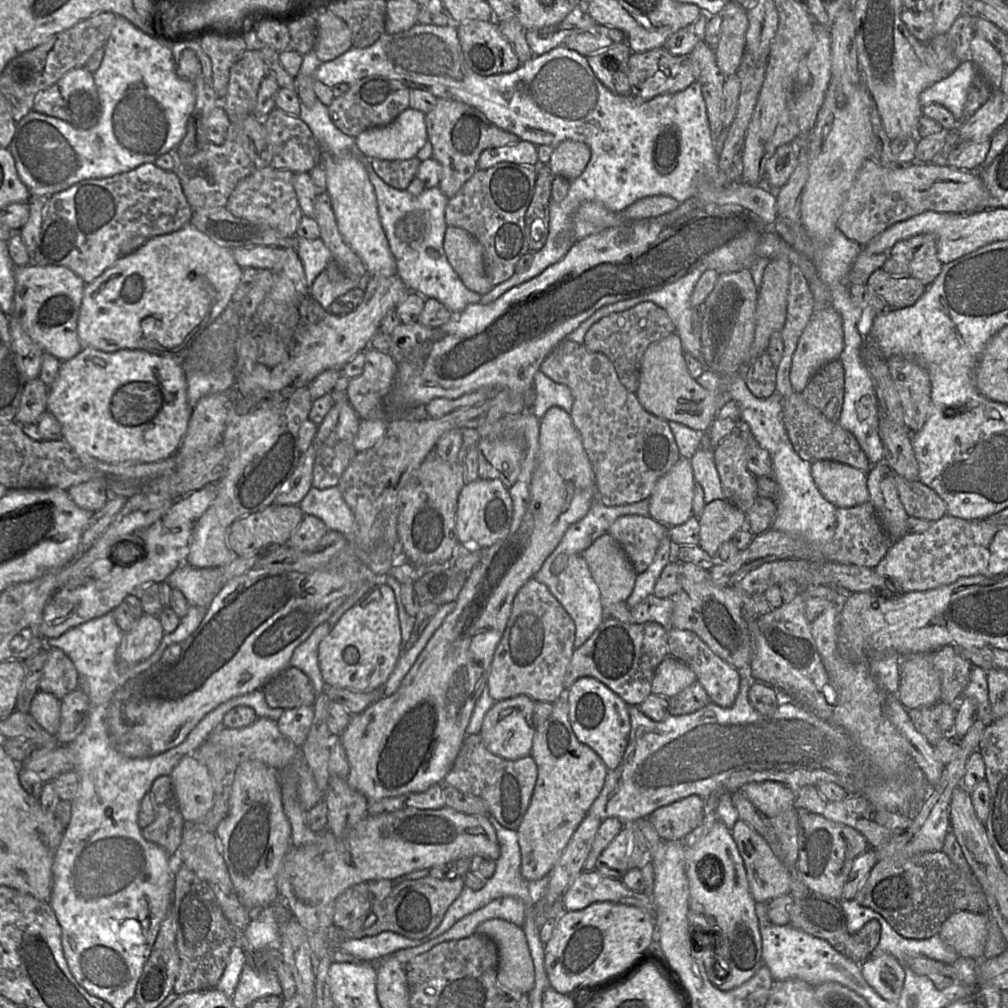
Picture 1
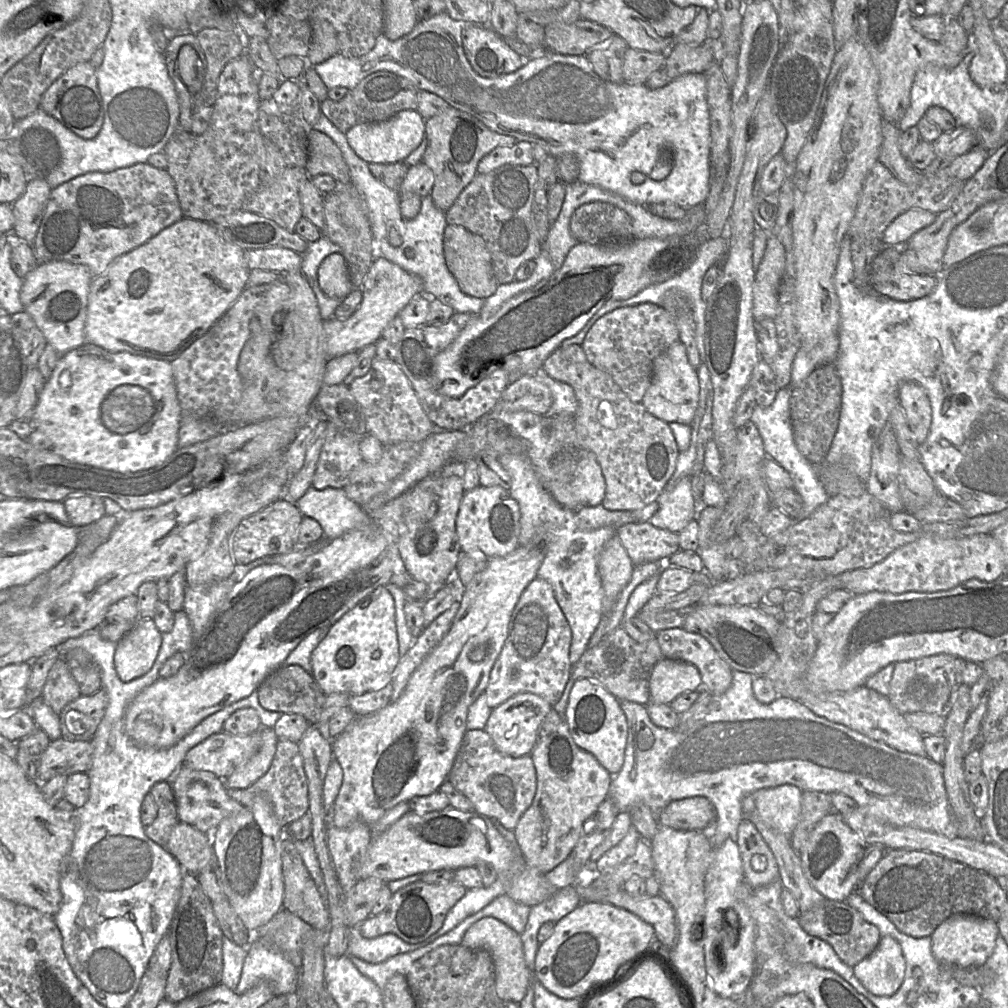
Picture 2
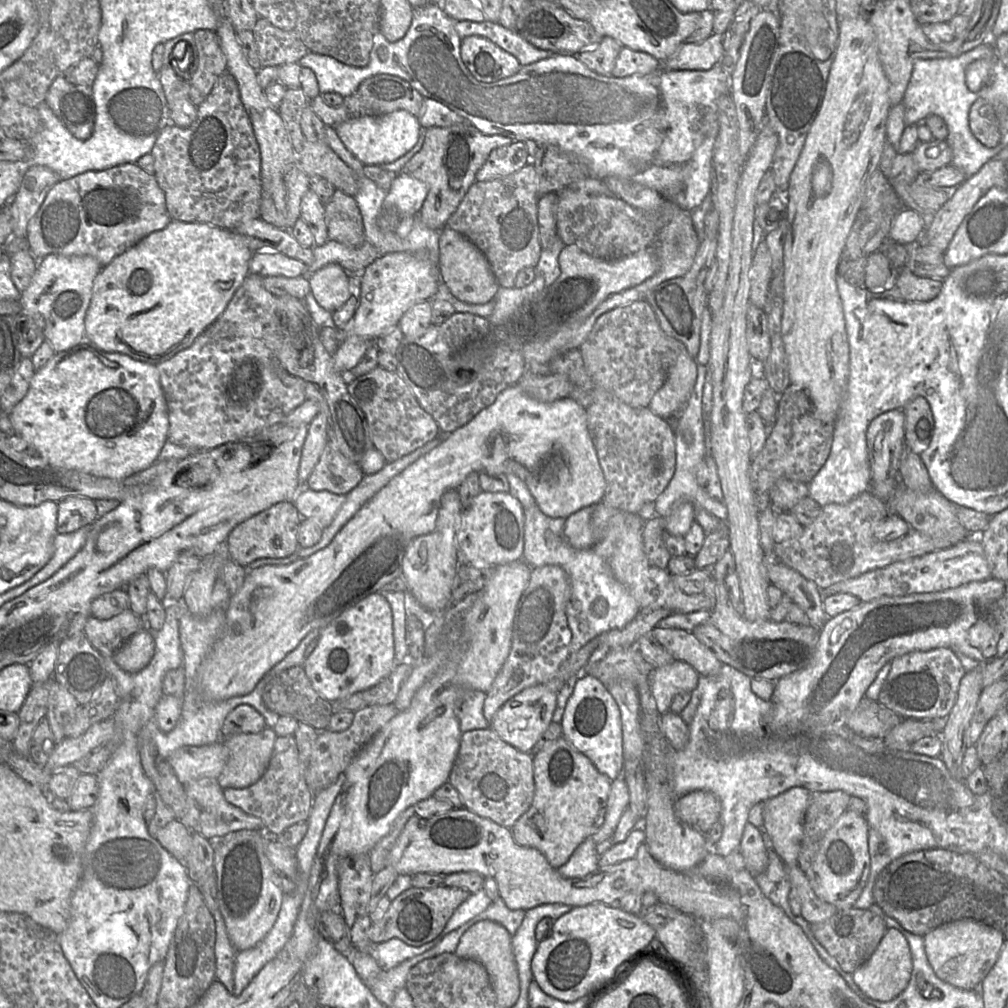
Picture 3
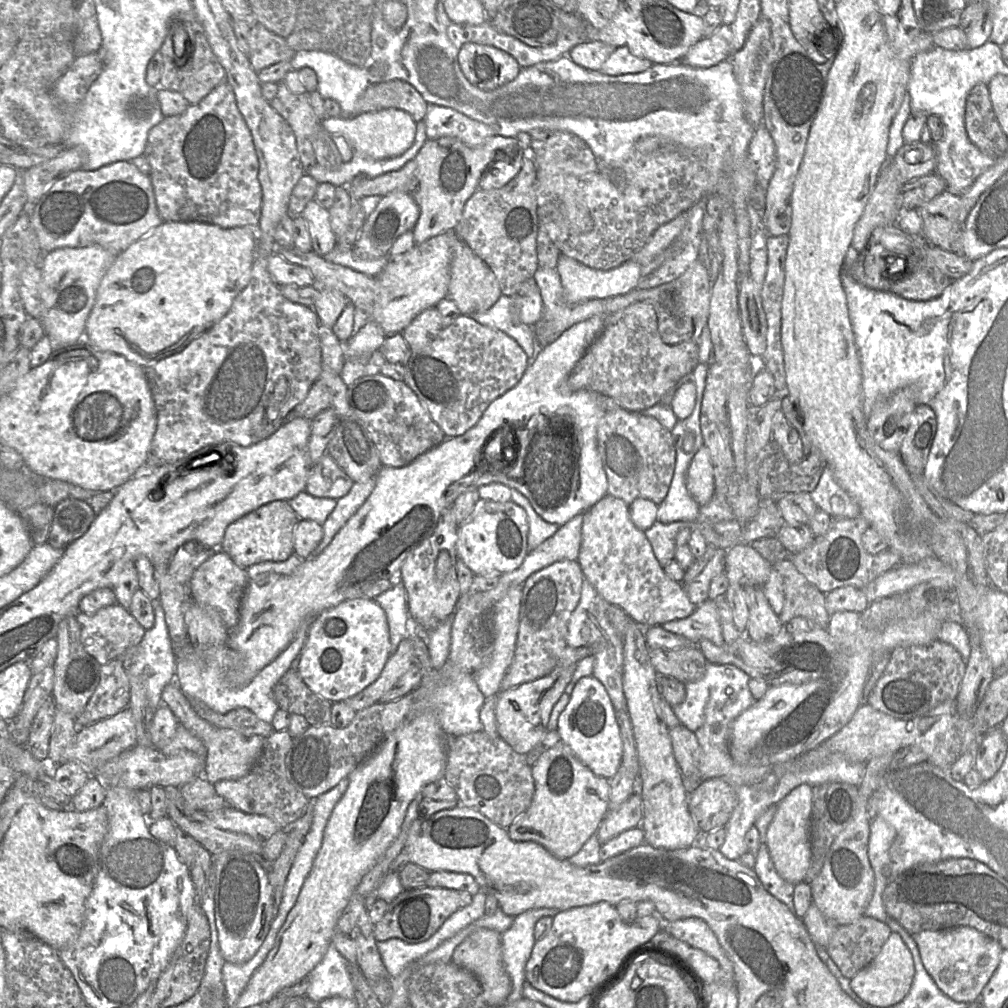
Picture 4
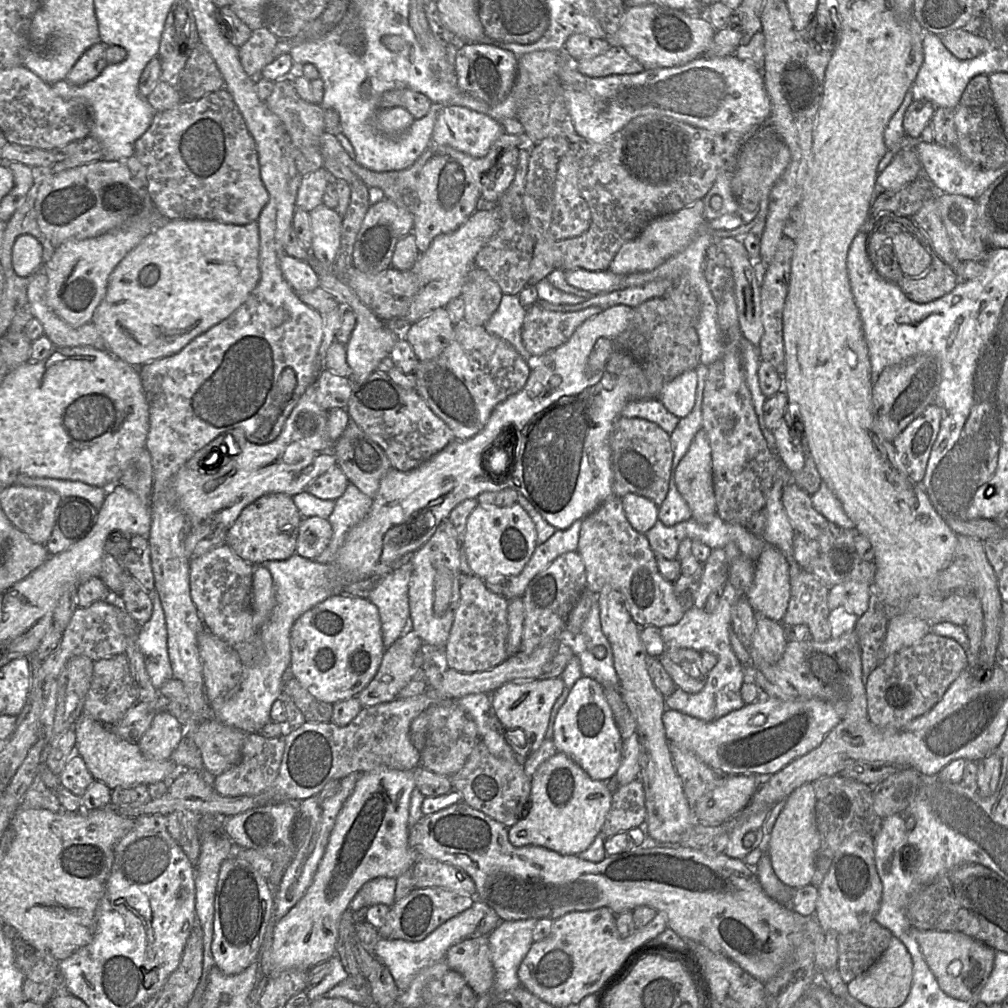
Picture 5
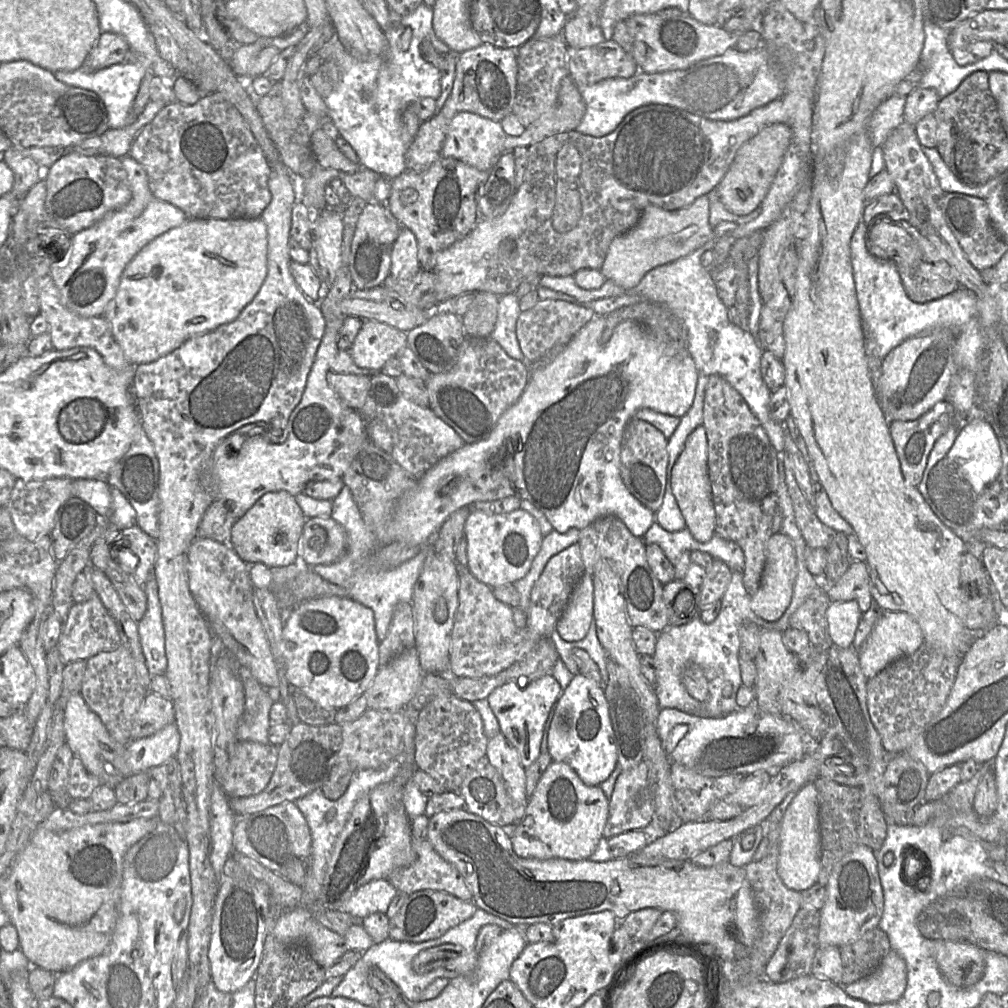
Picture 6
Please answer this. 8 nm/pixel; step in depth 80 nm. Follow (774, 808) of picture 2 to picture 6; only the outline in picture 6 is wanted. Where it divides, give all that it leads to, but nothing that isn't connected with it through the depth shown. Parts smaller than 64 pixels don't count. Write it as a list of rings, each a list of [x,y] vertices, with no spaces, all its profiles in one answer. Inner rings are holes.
[[[814,782],[798,790],[780,821],[780,852],[777,872],[790,889],[802,892],[817,883],[820,871],[818,793]]]

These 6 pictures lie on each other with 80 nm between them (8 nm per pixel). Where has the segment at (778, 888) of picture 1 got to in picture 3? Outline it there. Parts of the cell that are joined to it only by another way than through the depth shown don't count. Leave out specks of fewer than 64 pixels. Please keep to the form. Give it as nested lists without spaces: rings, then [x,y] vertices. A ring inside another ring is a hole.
[[[749,821],[744,827],[740,847],[745,860],[745,869],[754,877],[764,872],[768,866],[768,849],[760,828]]]

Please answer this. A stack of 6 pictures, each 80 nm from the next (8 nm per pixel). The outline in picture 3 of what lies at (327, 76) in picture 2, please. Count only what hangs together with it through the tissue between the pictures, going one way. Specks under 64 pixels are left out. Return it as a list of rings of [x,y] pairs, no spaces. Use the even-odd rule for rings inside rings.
[[[438,3],[430,4],[424,7],[413,8],[413,16],[411,25],[403,38],[396,42],[389,42],[380,29],[374,34],[373,46],[370,51],[369,62],[365,67],[353,67],[346,65],[331,56],[307,53],[298,64],[301,68],[309,68],[316,75],[320,95],[323,96],[329,92],[340,94],[343,98],[350,96],[355,92],[358,86],[365,79],[378,75],[389,74],[397,76],[407,81],[415,90],[417,90],[424,98],[433,99],[445,105],[459,116],[472,123],[480,132],[487,135],[502,135],[509,137],[514,141],[533,140],[539,145],[554,145],[561,150],[573,154],[582,161],[588,168],[591,176],[604,179],[608,176],[619,176],[632,179],[652,190],[658,192],[665,199],[674,202],[685,210],[693,210],[698,207],[710,193],[711,187],[711,171],[712,171],[712,154],[713,147],[719,131],[717,98],[730,91],[730,75],[717,64],[710,70],[665,70],[660,66],[655,71],[646,75],[631,75],[628,77],[603,76],[588,69],[573,54],[554,54],[552,52],[536,48],[521,36],[515,30],[509,30],[503,27],[499,22],[472,22],[472,21],[453,21]],[[468,36],[482,36],[494,42],[500,48],[513,55],[519,61],[520,70],[507,78],[493,83],[483,83],[477,81],[463,64],[460,56],[461,41]]]

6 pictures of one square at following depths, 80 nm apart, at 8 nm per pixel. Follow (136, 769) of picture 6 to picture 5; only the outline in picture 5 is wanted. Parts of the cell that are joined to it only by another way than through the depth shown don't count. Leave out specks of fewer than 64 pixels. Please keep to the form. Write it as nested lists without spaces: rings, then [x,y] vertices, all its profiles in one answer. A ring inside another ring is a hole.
[[[161,709],[137,744],[144,755],[155,760],[167,760],[182,737],[183,729],[178,720],[167,709]]]

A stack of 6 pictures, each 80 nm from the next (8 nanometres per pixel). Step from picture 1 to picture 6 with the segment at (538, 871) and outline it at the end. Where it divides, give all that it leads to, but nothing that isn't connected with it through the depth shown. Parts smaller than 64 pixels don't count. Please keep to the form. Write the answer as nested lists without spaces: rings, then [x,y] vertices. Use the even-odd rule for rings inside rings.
[[[552,761],[541,776],[521,822],[510,830],[513,851],[521,858],[585,860],[594,853],[609,816],[609,800],[599,786],[588,786],[565,762]]]

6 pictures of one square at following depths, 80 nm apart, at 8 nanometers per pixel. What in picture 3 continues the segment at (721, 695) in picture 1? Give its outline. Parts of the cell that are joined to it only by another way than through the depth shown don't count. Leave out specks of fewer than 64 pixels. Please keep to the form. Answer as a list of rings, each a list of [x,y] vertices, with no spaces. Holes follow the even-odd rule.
[[[659,626],[654,627],[651,633],[674,659],[687,662],[699,675],[716,676],[721,671],[723,663],[693,633]]]

